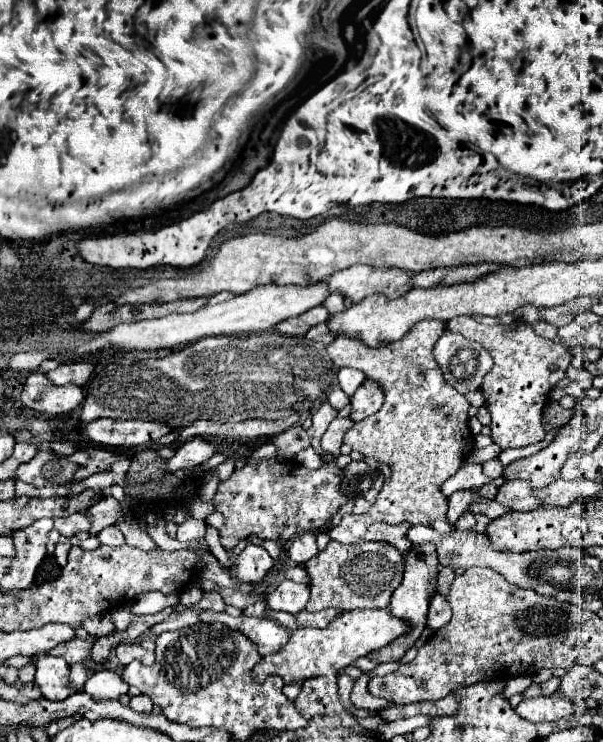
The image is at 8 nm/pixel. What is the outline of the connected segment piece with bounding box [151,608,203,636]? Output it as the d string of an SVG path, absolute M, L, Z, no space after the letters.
M193 608L193 610L185 610L185 612L173 612L167 620L151 626L151 632L155 636L159 636L161 632L167 632L167 630L181 630L181 628L187 628L187 626L193 626L199 622L199 614L203 610L199 608Z

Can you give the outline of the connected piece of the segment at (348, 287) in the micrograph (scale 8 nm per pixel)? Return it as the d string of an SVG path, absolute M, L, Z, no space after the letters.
M355 264L351 268L339 270L325 280L331 292L339 292L351 304L361 302L365 296L383 294L393 300L409 292L409 278L413 274L405 274L397 268L371 268L365 264Z

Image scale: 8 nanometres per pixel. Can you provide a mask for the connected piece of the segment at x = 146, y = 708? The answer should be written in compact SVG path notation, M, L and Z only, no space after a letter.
M139 694L139 696L135 696L135 698L131 698L131 702L129 702L129 706L133 708L133 710L139 710L139 712L151 712L151 708L153 708L153 702L147 698L147 696L143 696L143 694Z

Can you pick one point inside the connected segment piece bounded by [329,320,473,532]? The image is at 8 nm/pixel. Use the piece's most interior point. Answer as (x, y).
(422, 433)

